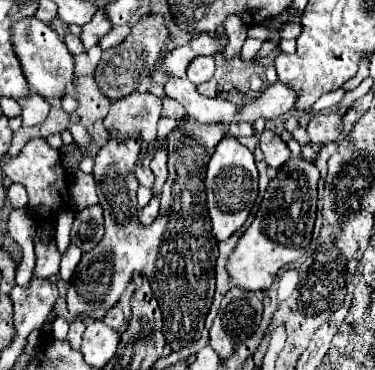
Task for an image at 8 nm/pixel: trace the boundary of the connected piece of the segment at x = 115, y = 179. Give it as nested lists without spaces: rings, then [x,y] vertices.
[[[194,120],[182,122],[182,128],[174,128],[168,134],[168,180],[162,192],[160,202],[160,214],[152,226],[138,224],[138,218],[134,218],[134,204],[130,200],[130,176],[134,172],[134,148],[132,144],[120,144],[116,138],[108,138],[108,142],[100,148],[96,154],[96,166],[94,166],[94,178],[98,188],[100,206],[104,210],[104,226],[106,234],[100,240],[100,244],[82,256],[80,264],[76,266],[76,272],[68,286],[68,310],[80,312],[82,316],[90,318],[104,318],[104,314],[118,302],[122,292],[132,280],[132,274],[138,270],[140,274],[148,276],[150,282],[158,276],[158,304],[166,314],[164,318],[164,338],[172,352],[178,352],[190,344],[194,344],[200,338],[200,332],[204,328],[206,314],[212,304],[214,296],[214,266],[218,258],[218,242],[212,234],[212,224],[206,210],[206,192],[204,192],[204,176],[206,176],[206,164],[214,154],[216,144],[224,138],[226,126],[220,122],[214,126],[206,126]]]

